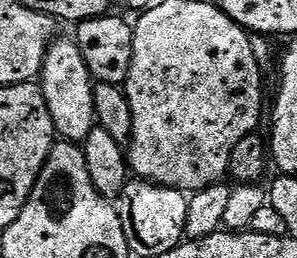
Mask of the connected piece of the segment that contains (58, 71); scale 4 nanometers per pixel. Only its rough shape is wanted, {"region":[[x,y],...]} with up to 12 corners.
{"region":[[73,41],[49,47],[40,85],[65,141],[96,127],[95,83]]}

